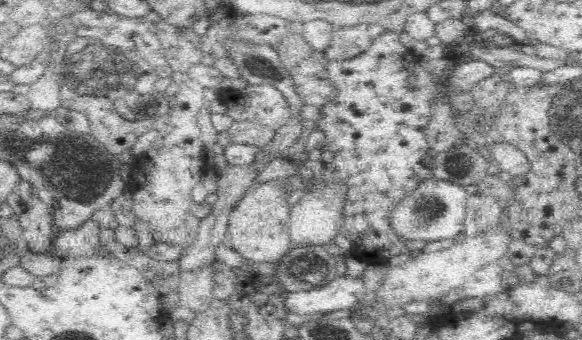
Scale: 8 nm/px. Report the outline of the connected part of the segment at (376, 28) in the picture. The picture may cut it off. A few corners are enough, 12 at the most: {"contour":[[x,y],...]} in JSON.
{"contour":[[382,24],[334,28],[327,60],[342,61],[370,48]]}

